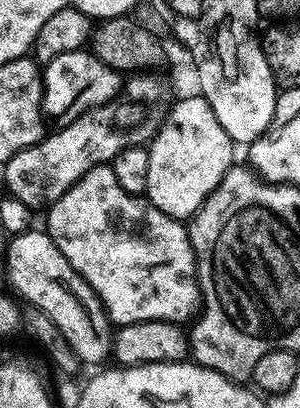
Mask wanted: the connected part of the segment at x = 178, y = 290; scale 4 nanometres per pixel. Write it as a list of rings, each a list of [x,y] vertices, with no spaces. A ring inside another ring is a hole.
[[[113,166],[93,167],[84,173],[84,177],[80,177],[64,197],[54,202],[45,215],[46,234],[56,249],[68,257],[68,265],[72,265],[72,269],[92,285],[111,324],[127,327],[140,321],[168,321],[182,325],[185,319],[190,321],[197,316],[202,290],[198,288],[198,266],[187,224],[181,219],[168,217],[168,213],[160,213],[160,209],[142,195],[124,190],[120,181],[116,181]]]

